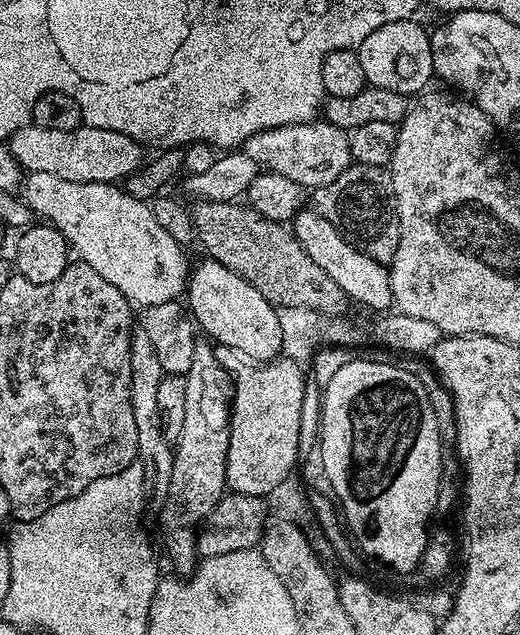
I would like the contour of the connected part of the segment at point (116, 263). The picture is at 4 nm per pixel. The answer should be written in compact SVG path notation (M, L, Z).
M30 171L22 183L21 198L35 215L56 227L74 253L123 292L130 303L144 308L173 302L184 295L191 274L191 264L189 266L184 255L184 247L160 227L152 207L146 201L135 198L116 183L67 181L51 176L49 172Z

